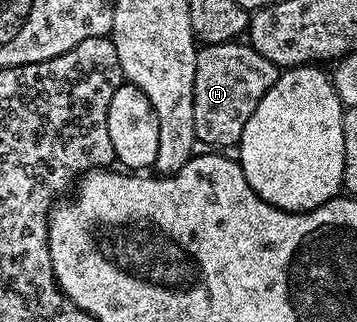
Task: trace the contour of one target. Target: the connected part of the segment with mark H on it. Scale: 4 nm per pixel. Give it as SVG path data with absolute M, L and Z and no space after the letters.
M247 42L210 43L201 46L196 53L196 72L194 73L194 133L201 144L208 149L235 148L242 137L242 129L246 129L246 121L250 121L250 113L258 109L258 101L266 97L266 93L274 85L278 74L275 63L262 57Z

